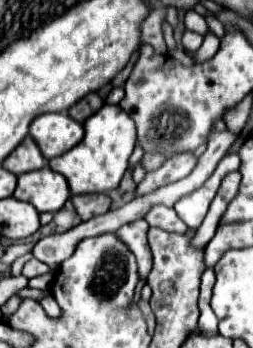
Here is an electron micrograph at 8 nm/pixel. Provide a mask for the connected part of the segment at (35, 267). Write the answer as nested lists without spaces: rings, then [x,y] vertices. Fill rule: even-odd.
[[[30,259],[30,261],[24,265],[24,269],[22,269],[22,275],[26,275],[26,277],[30,279],[30,277],[44,275],[44,273],[48,273],[48,271],[50,271],[50,269],[48,269],[48,265],[40,263],[38,259]]]

